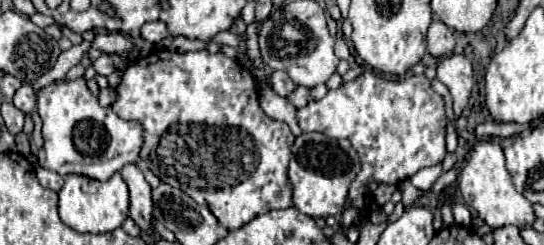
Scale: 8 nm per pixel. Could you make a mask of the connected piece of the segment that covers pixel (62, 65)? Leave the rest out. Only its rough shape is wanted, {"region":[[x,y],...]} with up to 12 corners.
{"region":[[83,40],[77,46],[61,52],[55,66],[45,72],[33,88],[39,90],[63,78],[83,54],[91,42]]}

